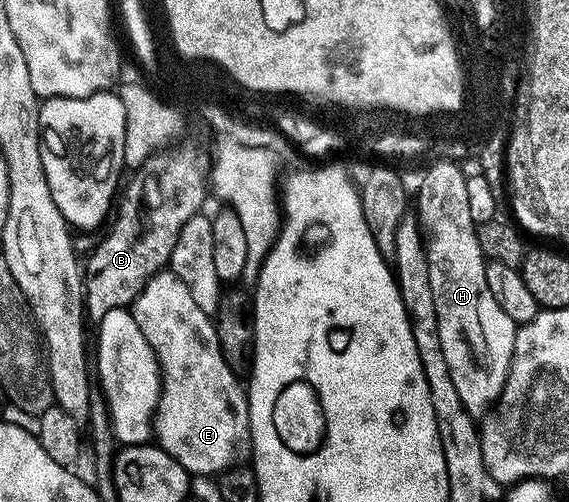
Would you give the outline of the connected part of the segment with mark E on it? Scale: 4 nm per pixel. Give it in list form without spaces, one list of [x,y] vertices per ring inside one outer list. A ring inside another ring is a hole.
[[[162,272],[154,276],[145,290],[131,307],[133,319],[139,324],[147,344],[156,352],[161,366],[161,399],[156,417],[152,421],[156,441],[162,450],[168,452],[190,476],[213,478],[238,465],[241,449],[251,442],[249,429],[249,396],[236,371],[228,366],[220,348],[219,336],[214,319],[191,296],[191,288],[183,284],[178,274]]]

